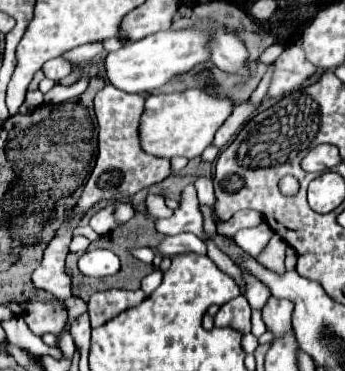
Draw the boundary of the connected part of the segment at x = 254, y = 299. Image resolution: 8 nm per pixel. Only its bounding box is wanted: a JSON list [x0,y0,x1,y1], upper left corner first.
[239,267,271,309]

